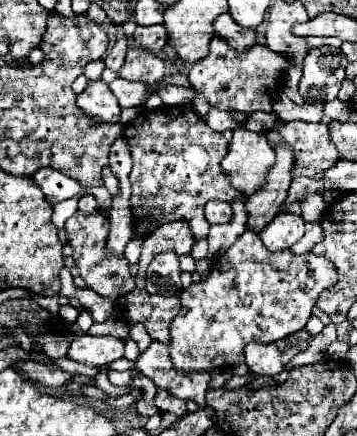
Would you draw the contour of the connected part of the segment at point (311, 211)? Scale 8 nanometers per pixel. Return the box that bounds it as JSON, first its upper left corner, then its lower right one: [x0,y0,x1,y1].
[299,196,327,222]

